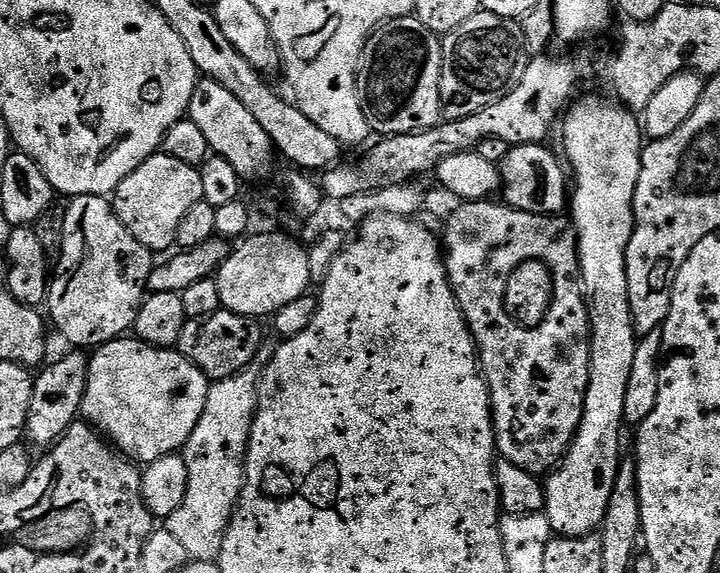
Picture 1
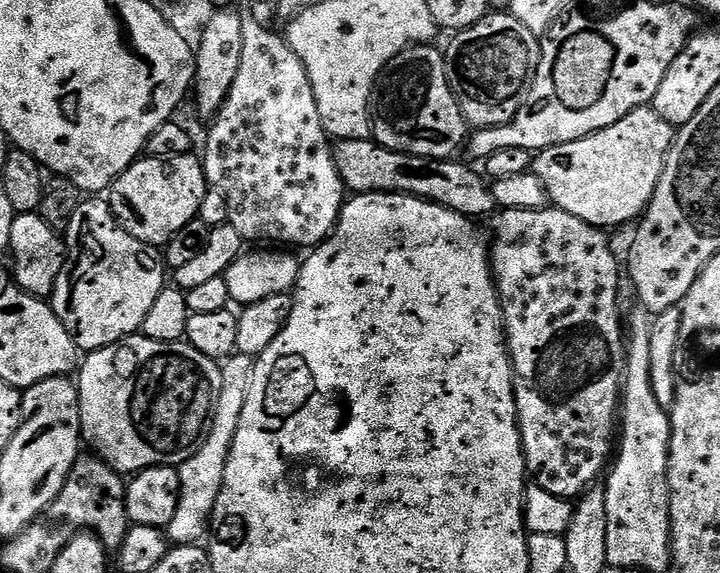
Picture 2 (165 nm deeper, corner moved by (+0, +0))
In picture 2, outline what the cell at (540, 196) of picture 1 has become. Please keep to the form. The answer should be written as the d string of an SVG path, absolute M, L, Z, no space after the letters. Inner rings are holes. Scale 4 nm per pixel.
M650 106L636 108L626 114L622 122L606 126L606 130L598 130L574 142L562 142L558 146L543 148L535 153L530 171L539 178L542 186L546 186L549 201L566 214L574 214L574 218L582 218L582 222L601 230L620 228L623 224L631 225L639 221L648 209L648 203L654 198L654 190L658 186L658 178L662 176L666 154L673 139L674 128L666 122L666 118L660 118Z

